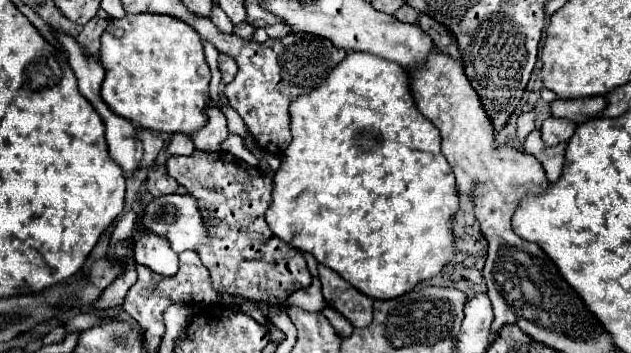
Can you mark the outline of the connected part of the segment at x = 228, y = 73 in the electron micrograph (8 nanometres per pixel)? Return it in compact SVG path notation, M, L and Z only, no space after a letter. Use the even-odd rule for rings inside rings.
M220 53L218 63L220 63L220 71L222 71L222 81L228 85L228 83L236 77L238 65L236 65L236 61L234 61L230 55L226 55L226 53Z

